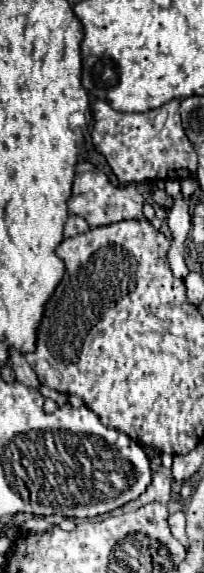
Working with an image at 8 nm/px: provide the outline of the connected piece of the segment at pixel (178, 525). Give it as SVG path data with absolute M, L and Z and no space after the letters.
M180 510L180 512L172 514L172 516L168 516L168 524L170 524L172 536L174 536L180 544L184 544L184 548L188 550L188 542L186 542L186 516L184 516L184 512Z

